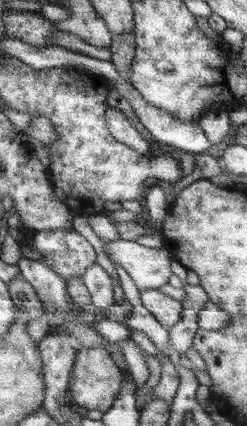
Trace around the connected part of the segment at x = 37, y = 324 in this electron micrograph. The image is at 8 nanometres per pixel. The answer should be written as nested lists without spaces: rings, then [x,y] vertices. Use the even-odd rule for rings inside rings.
[[[23,256],[17,267],[22,278],[25,278],[36,291],[45,310],[41,317],[29,323],[29,332],[37,344],[46,333],[50,332],[52,326],[83,318],[82,313],[85,310],[70,299],[67,282],[59,277],[58,272],[44,263]]]

